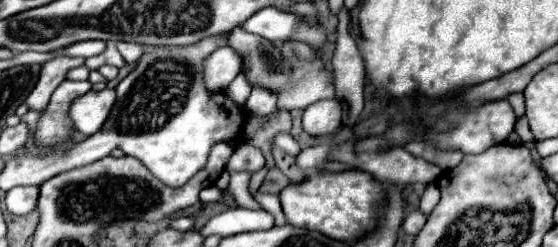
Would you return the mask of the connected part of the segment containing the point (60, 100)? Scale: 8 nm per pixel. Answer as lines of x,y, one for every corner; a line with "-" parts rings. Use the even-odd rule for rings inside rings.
65,80
61,86
53,92
45,114
41,114
35,130
31,132
33,144
41,148
51,148
57,144
63,144
69,140
73,132
73,122
69,118
69,106
71,100
79,98
81,94
91,90
91,82
73,82

